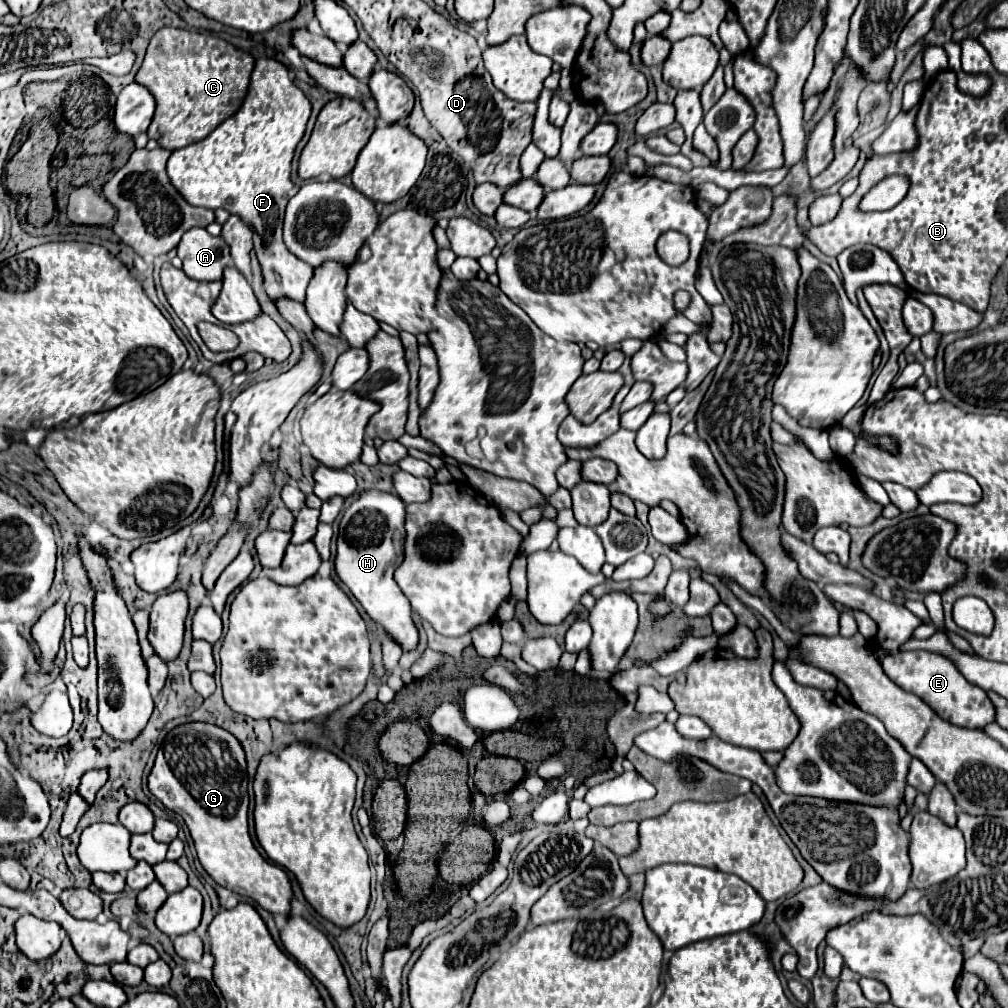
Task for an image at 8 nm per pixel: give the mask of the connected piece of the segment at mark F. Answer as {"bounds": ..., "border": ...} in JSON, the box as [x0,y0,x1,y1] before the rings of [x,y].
{"bounds":[167,58,313,302],"border":[[[261,58],[257,60],[255,70],[251,74],[249,92],[245,96],[243,106],[231,118],[219,124],[205,140],[185,146],[181,150],[175,150],[167,162],[167,174],[169,174],[171,184],[175,186],[175,190],[183,194],[183,198],[187,198],[187,202],[191,202],[191,206],[203,206],[209,210],[225,208],[229,214],[239,216],[247,226],[253,228],[255,254],[263,268],[265,290],[273,300],[277,300],[279,296],[289,296],[297,302],[303,302],[305,288],[309,280],[313,278],[313,266],[309,266],[301,258],[295,258],[295,254],[287,250],[283,242],[283,234],[281,234],[285,206],[289,198],[299,190],[291,182],[289,174],[291,174],[291,160],[293,160],[295,148],[305,134],[309,114],[311,114],[311,102],[291,82],[289,70],[277,60]]]}

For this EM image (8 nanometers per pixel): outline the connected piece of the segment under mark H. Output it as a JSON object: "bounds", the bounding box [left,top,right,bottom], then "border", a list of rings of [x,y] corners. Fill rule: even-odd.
{"bounds":[335,490,419,650],"border":[[[367,490],[361,492],[359,500],[355,500],[343,514],[341,526],[339,526],[339,538],[337,538],[337,556],[335,556],[335,570],[341,578],[341,582],[351,590],[351,594],[359,600],[359,604],[365,608],[365,612],[379,622],[393,640],[401,644],[403,650],[413,650],[417,646],[419,634],[411,620],[411,604],[397,586],[393,572],[403,560],[403,542],[405,542],[405,502],[391,492],[381,490]]]}

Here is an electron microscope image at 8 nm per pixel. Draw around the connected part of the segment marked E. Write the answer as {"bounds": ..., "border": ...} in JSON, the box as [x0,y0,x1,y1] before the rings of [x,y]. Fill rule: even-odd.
{"bounds":[883,650,995,730],"border":[[[913,650],[913,652],[887,656],[887,662],[883,662],[883,668],[885,668],[885,674],[895,684],[917,694],[943,720],[949,720],[955,726],[983,730],[987,724],[995,722],[995,706],[991,706],[991,700],[987,698],[987,694],[979,686],[969,684],[963,678],[963,674],[959,674],[957,666],[945,656],[939,656],[927,650]]]}

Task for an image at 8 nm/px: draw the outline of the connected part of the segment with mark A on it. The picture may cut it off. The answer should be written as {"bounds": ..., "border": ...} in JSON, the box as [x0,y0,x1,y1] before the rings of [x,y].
{"bounds":[177,228,233,282],"border":[[[205,228],[187,230],[177,246],[177,256],[183,260],[183,272],[197,282],[221,280],[223,270],[233,266],[225,240],[211,236]]]}

